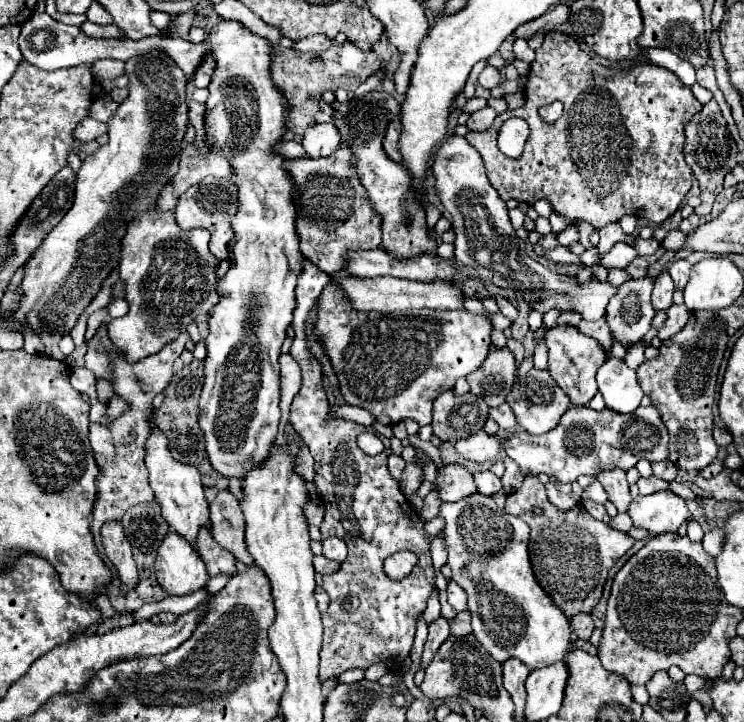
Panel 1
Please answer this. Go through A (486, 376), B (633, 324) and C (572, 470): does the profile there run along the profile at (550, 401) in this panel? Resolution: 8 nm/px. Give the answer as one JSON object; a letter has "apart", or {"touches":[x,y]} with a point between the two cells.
{"A":{"touches":[510,390]},"B":"apart","C":{"touches":[547,431]}}

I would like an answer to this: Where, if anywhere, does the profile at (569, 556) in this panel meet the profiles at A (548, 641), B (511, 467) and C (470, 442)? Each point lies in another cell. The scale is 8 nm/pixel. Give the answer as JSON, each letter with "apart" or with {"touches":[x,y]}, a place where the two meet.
{"A":{"touches":[531,563]},"B":{"touches":[517,487]},"C":"apart"}

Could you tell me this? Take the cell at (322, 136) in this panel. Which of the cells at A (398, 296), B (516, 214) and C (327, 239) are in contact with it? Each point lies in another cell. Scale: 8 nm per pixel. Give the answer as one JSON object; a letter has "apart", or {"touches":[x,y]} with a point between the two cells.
{"A":"apart","B":"apart","C":{"touches":[324,156]}}

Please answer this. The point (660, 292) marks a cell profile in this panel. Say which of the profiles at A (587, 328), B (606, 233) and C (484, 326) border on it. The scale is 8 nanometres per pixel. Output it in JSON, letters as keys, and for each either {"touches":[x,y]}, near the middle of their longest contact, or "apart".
{"A":"apart","B":"apart","C":"apart"}

